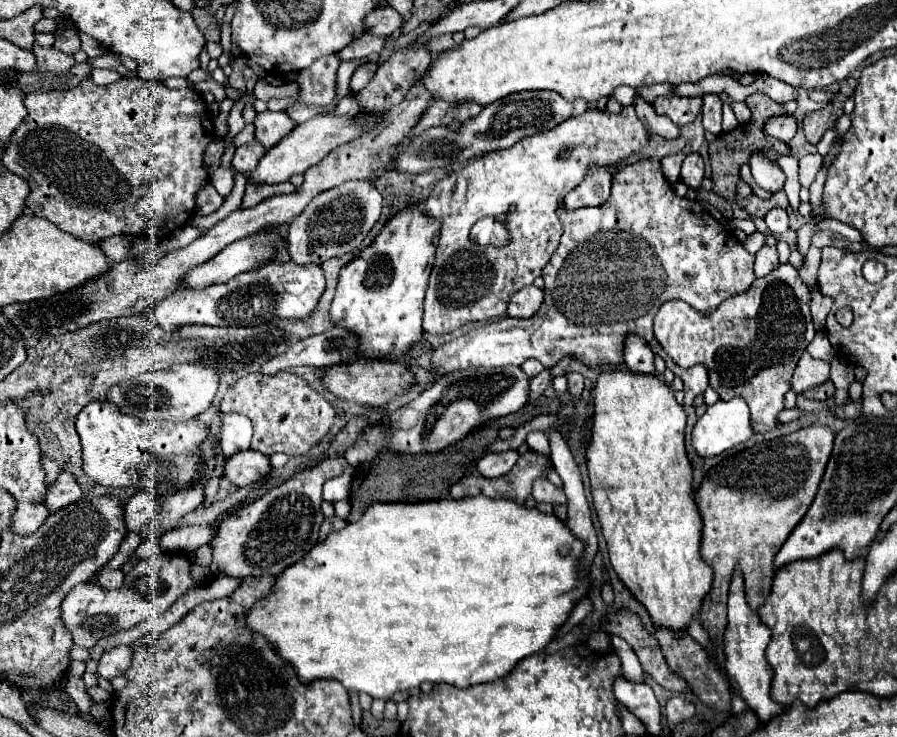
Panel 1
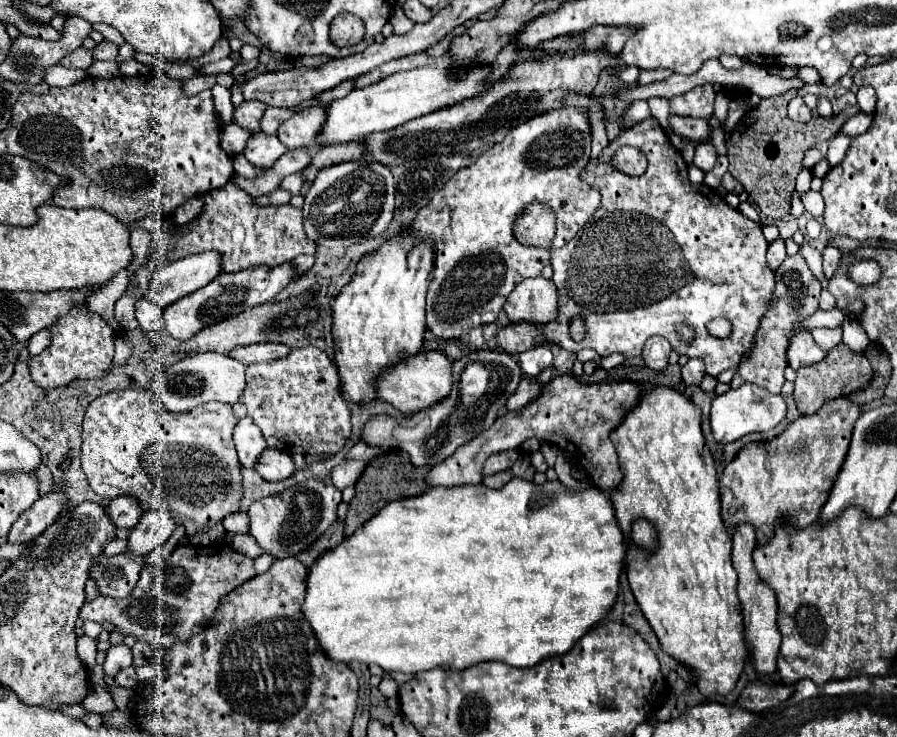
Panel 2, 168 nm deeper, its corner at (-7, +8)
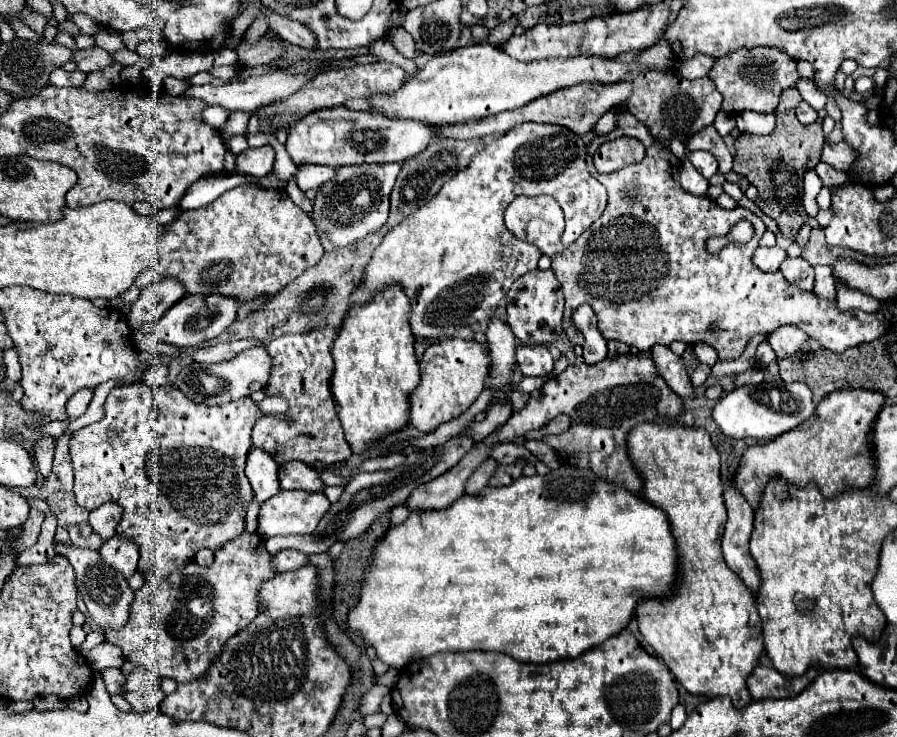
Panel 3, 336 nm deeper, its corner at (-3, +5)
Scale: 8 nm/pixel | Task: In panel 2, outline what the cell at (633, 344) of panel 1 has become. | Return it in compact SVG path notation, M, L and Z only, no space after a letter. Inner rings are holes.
M649 338L647 346L643 348L643 358L645 364L653 370L665 370L669 364L669 352L671 352L671 344L665 338Z

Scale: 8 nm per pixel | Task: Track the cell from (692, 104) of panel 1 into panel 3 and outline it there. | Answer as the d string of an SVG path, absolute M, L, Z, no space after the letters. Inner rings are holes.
M655 69L641 71L633 79L633 95L627 101L627 107L629 113L635 115L639 121L643 121L657 139L669 143L671 137L679 137L681 141L685 141L699 129L711 125L717 111L721 109L721 101L723 99L709 77L689 81L683 77L675 77L671 71Z

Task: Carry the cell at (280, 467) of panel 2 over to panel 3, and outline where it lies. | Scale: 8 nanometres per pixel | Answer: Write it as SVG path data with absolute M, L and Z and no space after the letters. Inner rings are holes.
M289 461L279 465L279 483L281 489L305 489L305 491L325 489L317 471L301 461Z

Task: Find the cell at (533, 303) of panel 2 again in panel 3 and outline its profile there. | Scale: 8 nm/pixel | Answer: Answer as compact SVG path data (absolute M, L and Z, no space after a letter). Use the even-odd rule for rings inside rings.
M537 269L521 275L507 293L507 323L515 337L523 343L547 345L555 341L563 333L561 319L563 319L563 293L551 269L549 271Z

